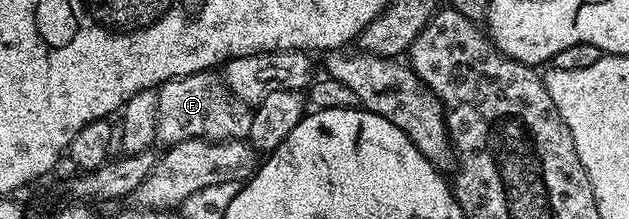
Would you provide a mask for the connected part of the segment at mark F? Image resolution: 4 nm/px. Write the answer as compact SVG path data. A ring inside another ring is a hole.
M211 70L195 72L159 85L155 92L155 138L160 145L170 146L186 140L238 140L249 136L252 109L236 102L224 84L224 77L215 74Z

